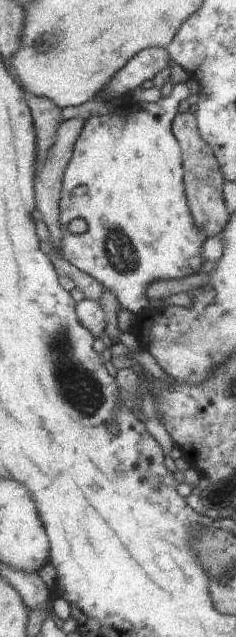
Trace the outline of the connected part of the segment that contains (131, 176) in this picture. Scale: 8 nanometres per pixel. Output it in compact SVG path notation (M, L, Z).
M180 82L173 86L170 95L167 98L161 98L156 102L142 102L135 103L131 107L119 107L125 110L126 114L123 115L110 115L110 116L94 116L85 122L85 127L79 136L79 139L74 145L74 152L69 165L67 166L64 175L64 186L62 189L60 199L60 218L62 226L66 231L67 225L77 218L84 219L88 228L83 234L73 234L71 231L64 233L64 240L62 241L62 252L64 257L69 263L75 265L79 270L89 274L95 278L104 290L109 290L116 299L121 303L121 307L131 311L133 314L142 314L147 307L149 307L149 299L147 298L147 287L153 281L159 279L181 279L187 275L193 275L203 269L203 243L208 235L196 224L194 220L192 209L188 202L188 193L186 192L186 185L184 180L185 170L183 168L183 152L180 146L180 141L173 133L173 122L175 116L179 113L179 103L183 99L187 99L191 95L189 85L185 82Z

